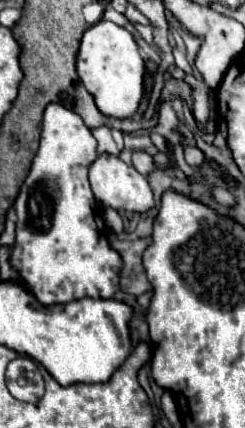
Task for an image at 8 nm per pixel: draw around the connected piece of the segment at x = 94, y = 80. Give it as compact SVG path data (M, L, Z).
M108 20L92 24L82 36L80 50L76 56L76 70L84 88L92 94L102 114L126 118L138 110L138 104L142 100L144 60L138 54L134 36L126 28L120 28Z

